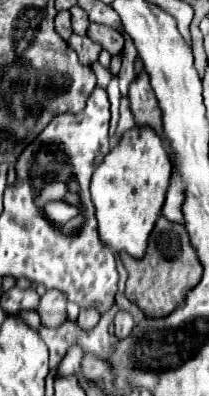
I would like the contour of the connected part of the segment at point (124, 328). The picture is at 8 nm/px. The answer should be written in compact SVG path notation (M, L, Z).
M119 310L119 314L115 316L115 336L117 336L117 340L127 338L127 336L131 334L131 330L133 330L133 324L135 324L135 322L133 322L131 314Z

